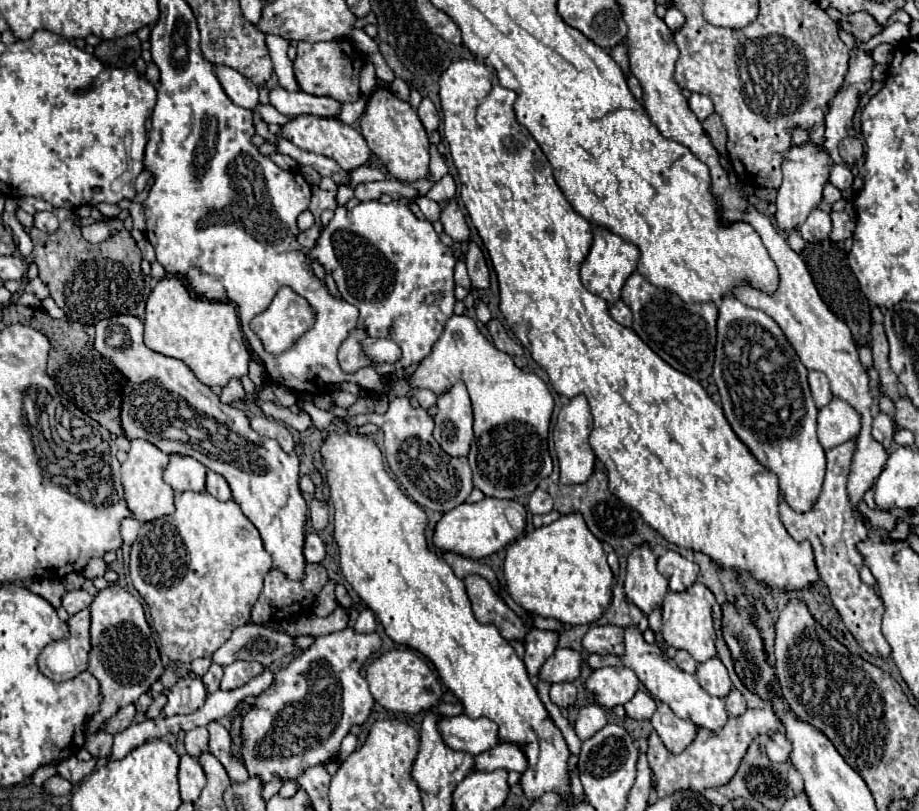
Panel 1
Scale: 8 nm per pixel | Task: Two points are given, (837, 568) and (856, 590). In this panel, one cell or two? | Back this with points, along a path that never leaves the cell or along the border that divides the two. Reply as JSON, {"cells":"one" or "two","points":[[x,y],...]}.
{"cells":"one","points":[[850,578]]}

